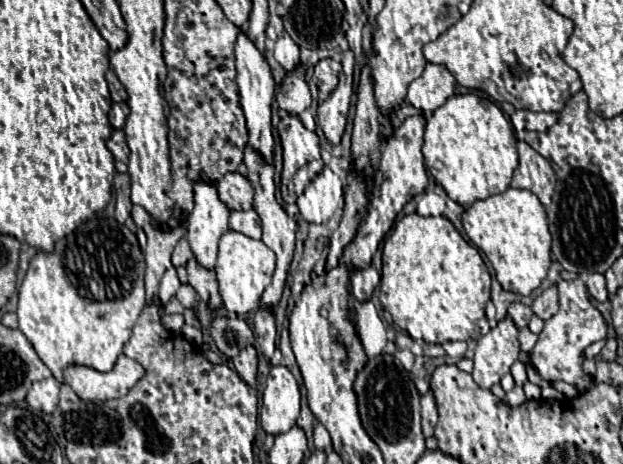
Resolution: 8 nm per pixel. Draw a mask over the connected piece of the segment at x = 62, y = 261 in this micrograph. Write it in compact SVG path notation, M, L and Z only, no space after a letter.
M96 213L76 231L56 241L52 253L38 251L30 259L30 267L18 289L18 323L20 331L28 337L38 357L58 381L62 381L62 373L70 363L94 367L96 371L110 371L114 367L124 343L132 335L132 327L142 307L146 305L144 269L144 253L136 235L106 213Z

